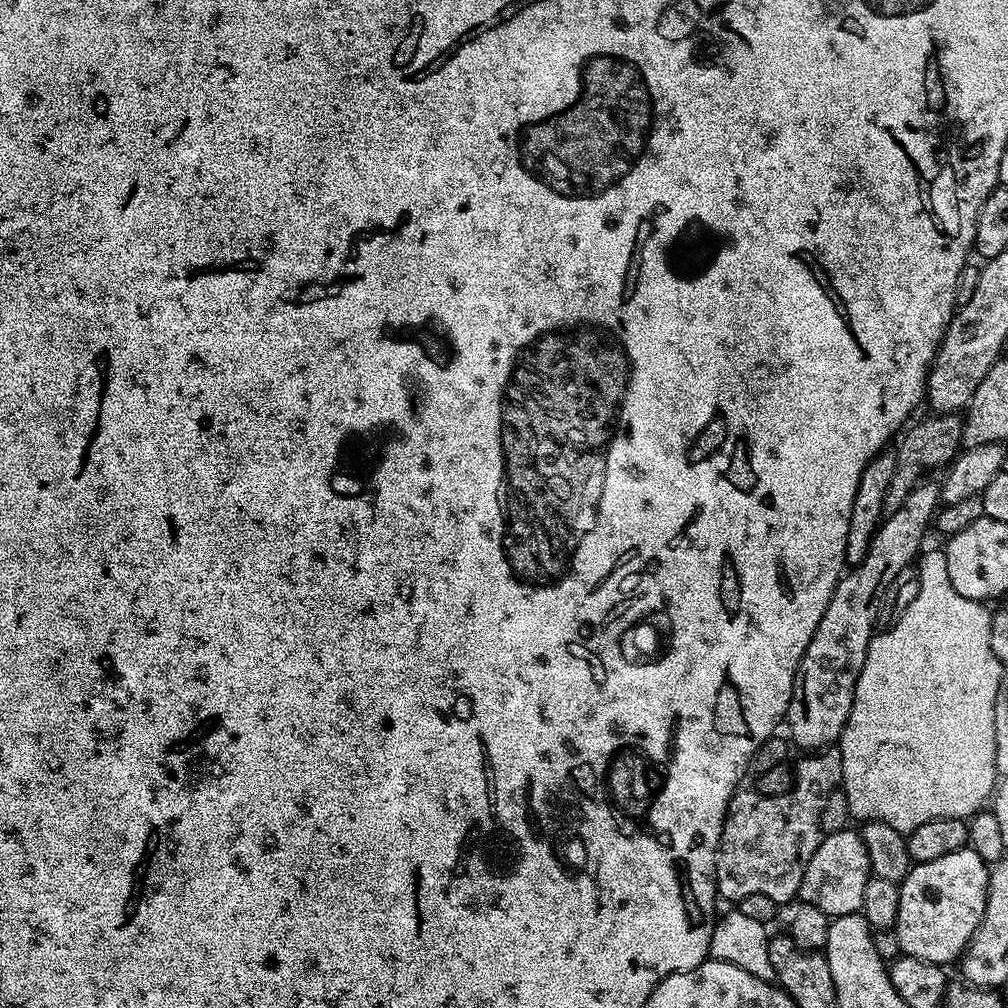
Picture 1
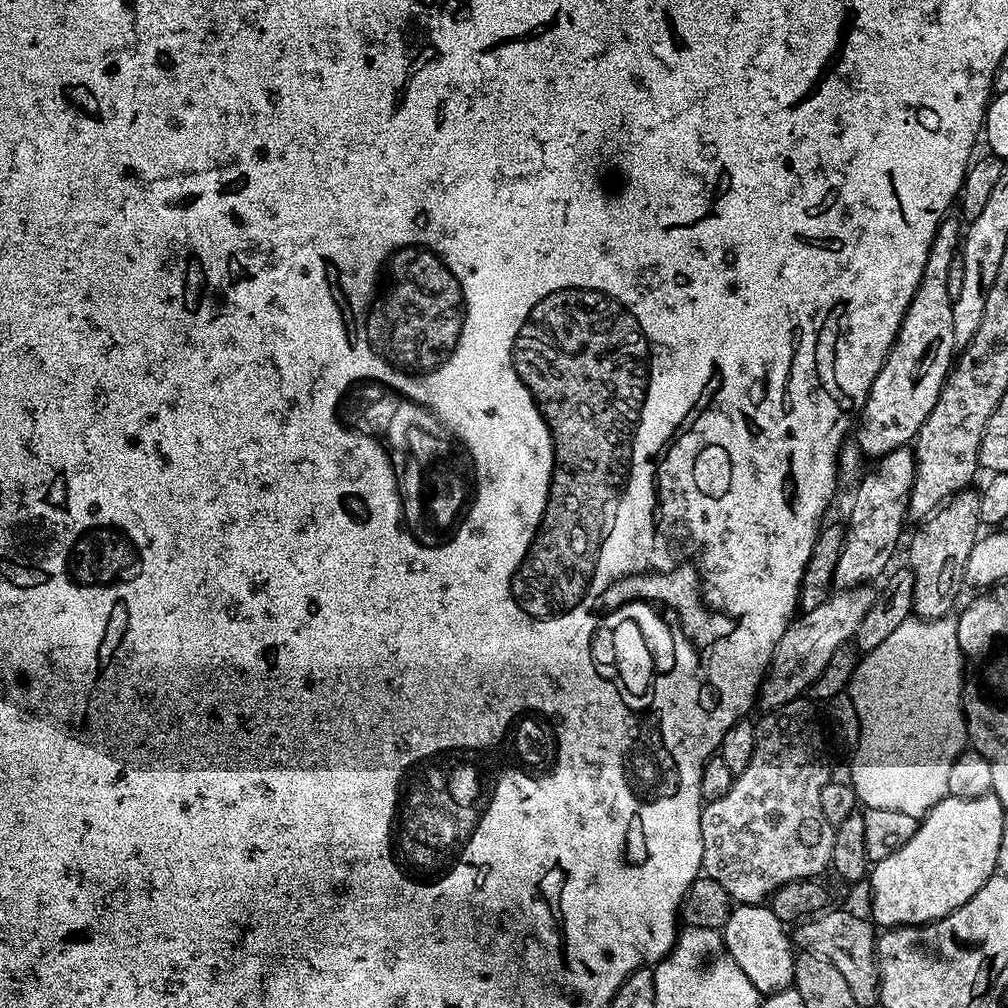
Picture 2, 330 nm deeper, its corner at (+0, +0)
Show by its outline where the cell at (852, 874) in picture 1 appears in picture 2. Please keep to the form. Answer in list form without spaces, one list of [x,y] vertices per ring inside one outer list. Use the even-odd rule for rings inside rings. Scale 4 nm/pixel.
[[[766,904],[735,905],[730,918],[725,922],[722,935],[724,947],[729,956],[732,956],[742,972],[750,978],[750,982],[757,986],[762,994],[771,994],[789,987],[793,982],[793,966],[795,964],[796,950],[793,939],[789,934],[787,925],[776,917],[773,910]]]

